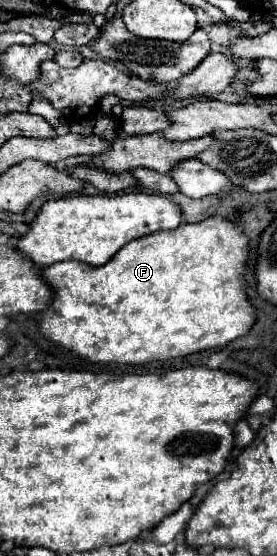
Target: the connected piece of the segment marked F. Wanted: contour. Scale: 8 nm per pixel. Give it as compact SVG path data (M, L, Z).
M216 215L200 223L182 223L172 231L156 231L134 239L102 267L92 267L82 261L54 263L42 271L42 277L56 295L50 309L38 321L40 331L46 339L92 363L140 365L222 347L246 335L256 321L256 307L250 303L244 279L248 253L250 237L236 221Z

